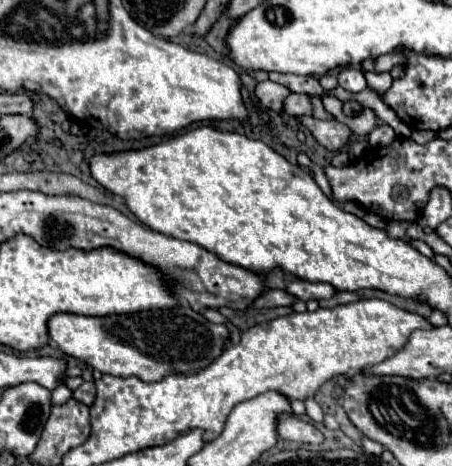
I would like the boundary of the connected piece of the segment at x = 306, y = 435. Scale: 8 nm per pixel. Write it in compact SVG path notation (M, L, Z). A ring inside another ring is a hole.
M281 415L277 421L277 431L279 431L281 439L289 439L289 441L297 441L297 443L319 445L325 441L323 433L317 427L301 421L295 415Z

